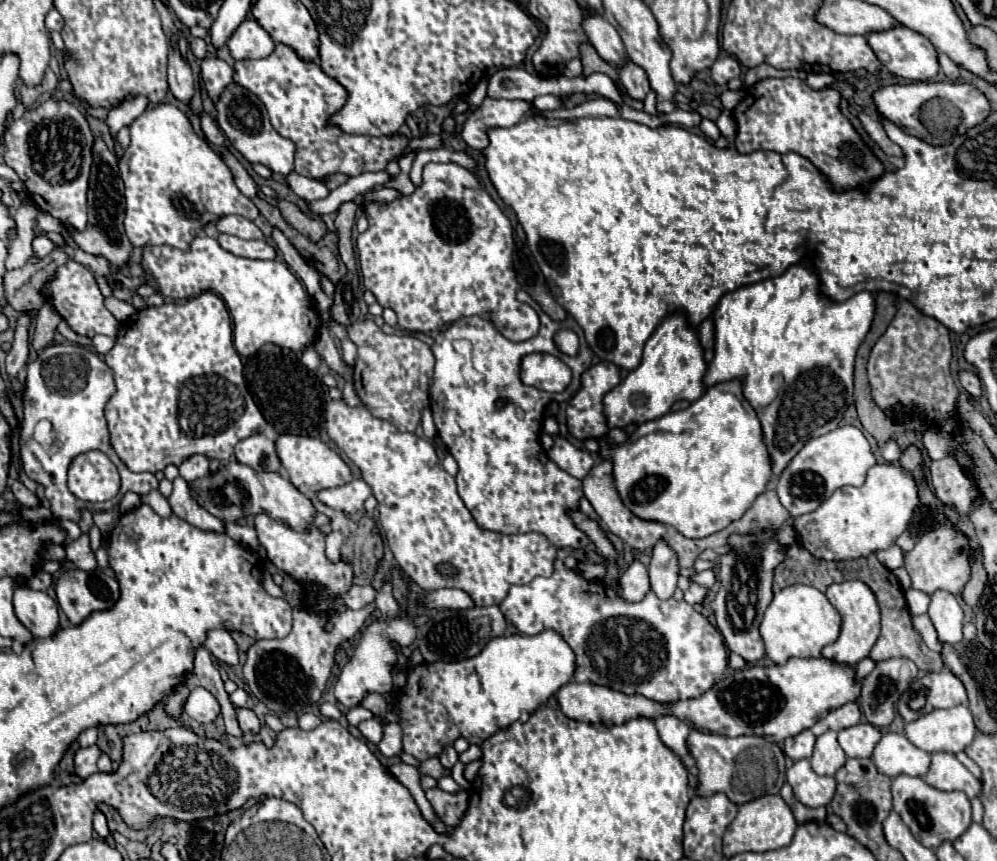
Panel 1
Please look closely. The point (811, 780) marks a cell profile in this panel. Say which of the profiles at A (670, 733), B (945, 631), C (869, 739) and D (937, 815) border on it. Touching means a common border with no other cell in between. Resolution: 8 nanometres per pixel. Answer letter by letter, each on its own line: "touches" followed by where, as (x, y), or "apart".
A: apart
B: apart
C: apart
D: apart

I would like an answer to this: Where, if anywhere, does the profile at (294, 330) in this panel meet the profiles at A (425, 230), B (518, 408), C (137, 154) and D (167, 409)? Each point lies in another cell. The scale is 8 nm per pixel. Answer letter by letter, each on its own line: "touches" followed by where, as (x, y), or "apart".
A: apart
B: apart
C: touches (173, 247)
D: touches (227, 311)

